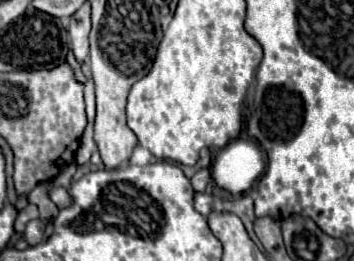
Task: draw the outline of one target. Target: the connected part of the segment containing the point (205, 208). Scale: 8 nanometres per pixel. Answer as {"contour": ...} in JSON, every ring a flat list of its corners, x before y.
{"contour":[[197,193,195,195,195,207,197,207,197,211,201,213,201,215,209,215,215,207,213,207,213,197,211,195,207,195,207,193]]}

